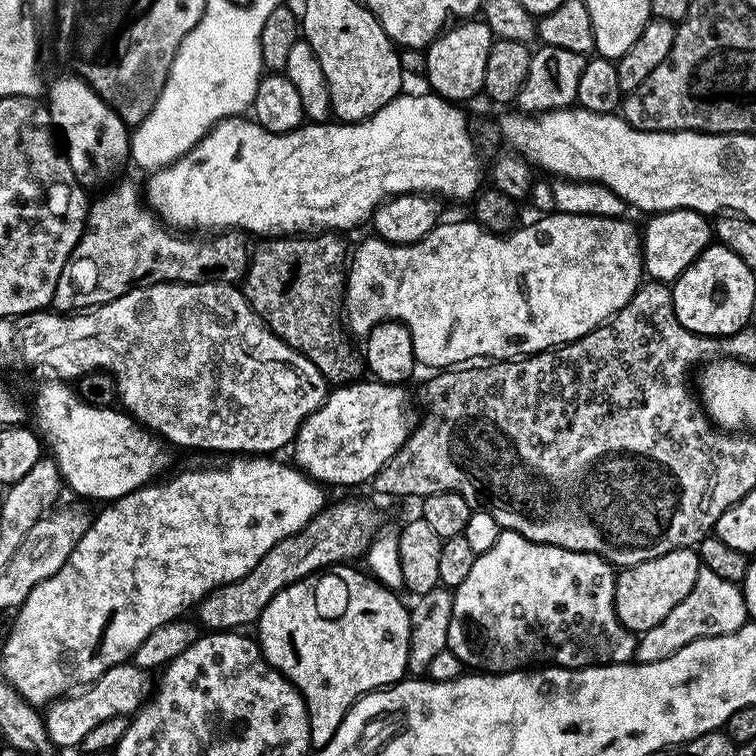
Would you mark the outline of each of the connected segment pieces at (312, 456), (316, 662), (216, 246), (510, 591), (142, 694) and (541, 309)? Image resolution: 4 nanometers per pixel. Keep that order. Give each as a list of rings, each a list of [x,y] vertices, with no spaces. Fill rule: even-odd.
[[[371,378],[333,387],[324,400],[324,405],[302,422],[296,439],[290,445],[293,456],[291,459],[295,467],[324,486],[375,481],[376,475],[384,469],[386,462],[394,458],[394,454],[398,454],[398,450],[408,440],[408,390],[404,386],[383,384],[381,380]]]
[[[343,563],[315,572],[313,576],[308,576],[304,580],[299,580],[290,586],[286,586],[286,590],[274,594],[274,598],[270,598],[266,610],[262,610],[258,621],[258,629],[260,628],[260,636],[258,635],[260,651],[268,659],[268,664],[277,668],[300,691],[300,696],[304,700],[304,705],[308,711],[310,745],[313,749],[326,746],[326,742],[330,742],[330,738],[334,738],[334,734],[338,730],[342,718],[346,718],[348,711],[367,692],[374,692],[393,684],[398,684],[401,680],[405,679],[408,672],[408,651],[410,650],[410,618],[408,617],[410,608],[407,603],[404,605],[396,596],[399,595],[393,589],[385,588],[379,580],[373,578],[367,571],[361,570],[359,572],[356,566],[349,566],[347,563]]]
[[[121,179],[115,186],[109,187],[105,196],[100,196],[91,201],[88,205],[88,217],[84,220],[84,232],[80,236],[78,246],[72,251],[68,264],[62,270],[62,278],[58,280],[56,293],[51,302],[51,307],[61,314],[77,314],[85,310],[100,308],[103,304],[114,302],[122,298],[132,288],[147,288],[149,284],[235,284],[239,285],[248,272],[248,264],[252,260],[253,245],[248,244],[249,237],[239,230],[225,230],[219,234],[209,235],[207,238],[197,238],[192,234],[177,234],[169,230],[162,223],[159,216],[148,207],[145,197],[142,195],[142,188],[132,180]]]
[[[501,531],[498,542],[490,546],[490,550],[479,553],[470,575],[452,592],[454,610],[450,614],[450,634],[447,649],[460,659],[464,666],[479,670],[484,674],[499,674],[527,669],[529,666],[555,666],[557,668],[586,668],[590,664],[626,664],[636,655],[637,633],[628,631],[618,622],[614,610],[614,586],[617,569],[607,564],[600,556],[589,552],[575,552],[549,544],[539,544],[517,532]]]
[[[125,662],[106,670],[106,674],[102,674],[83,690],[53,700],[43,713],[44,725],[53,745],[57,749],[72,748],[75,744],[76,747],[83,745],[86,734],[90,734],[94,726],[115,716],[128,718],[139,712],[154,688],[153,677],[151,680],[148,676],[151,675],[145,669],[137,667],[134,662]]]
[[[553,211],[553,216],[544,216],[533,224],[517,227],[507,234],[488,232],[481,224],[477,224],[471,218],[465,220],[452,220],[449,224],[437,223],[436,227],[413,244],[391,244],[381,240],[379,236],[369,235],[369,240],[364,240],[350,252],[350,263],[346,268],[346,283],[342,293],[342,308],[348,315],[347,331],[353,337],[367,337],[367,334],[378,321],[399,320],[410,330],[410,338],[414,342],[414,354],[421,365],[424,364],[431,370],[452,370],[465,362],[476,362],[479,356],[488,356],[489,361],[515,360],[526,356],[533,356],[536,352],[546,352],[549,348],[558,348],[562,344],[569,344],[575,340],[581,340],[586,334],[593,332],[600,324],[607,324],[612,315],[630,298],[634,298],[636,291],[640,289],[642,277],[646,272],[644,267],[644,253],[642,251],[642,232],[639,227],[628,221],[628,218],[618,216],[583,216],[582,214],[566,214]]]

